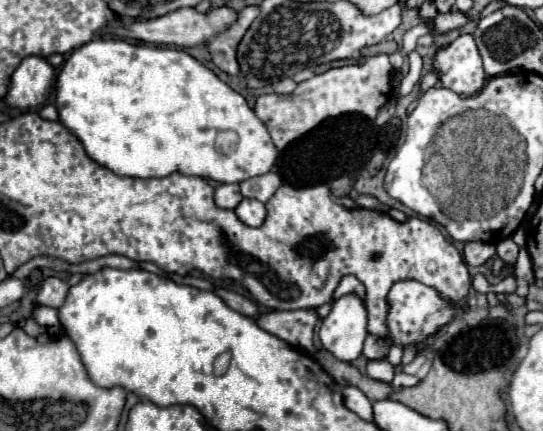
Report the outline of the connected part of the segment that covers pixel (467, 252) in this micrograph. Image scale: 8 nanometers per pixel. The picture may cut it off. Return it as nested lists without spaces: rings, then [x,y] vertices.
[[[474,241],[464,247],[464,259],[468,261],[468,265],[484,265],[492,257],[496,257],[496,247],[492,243]]]

